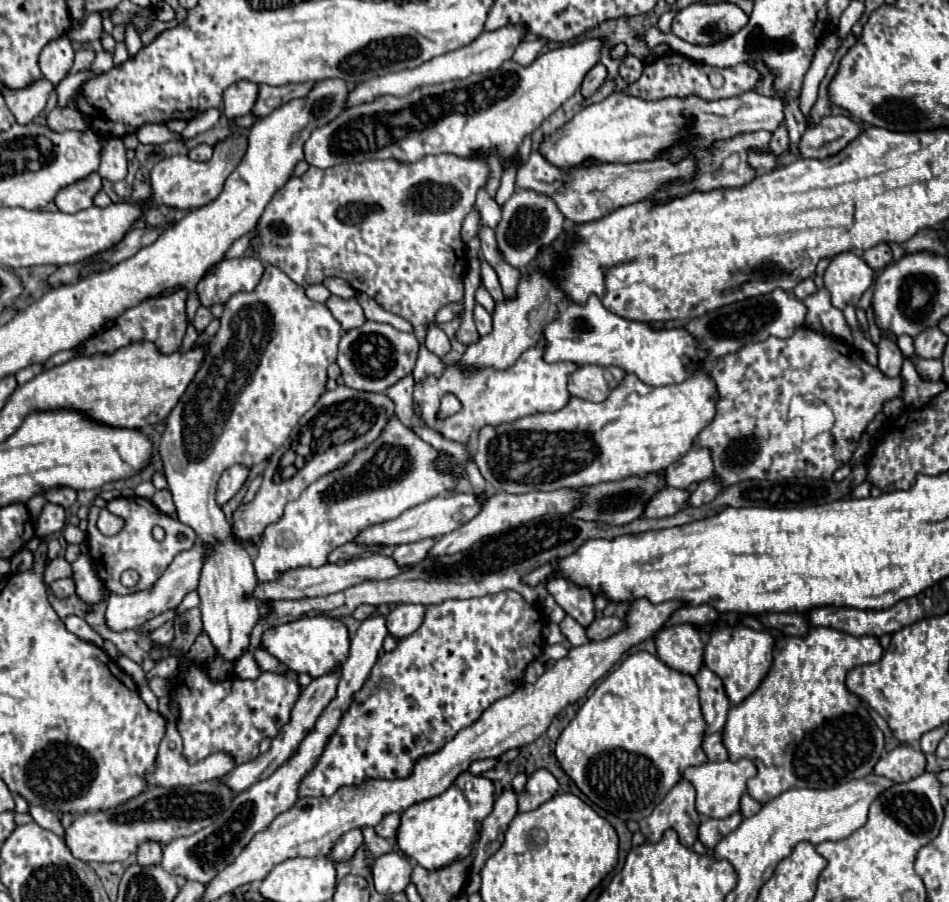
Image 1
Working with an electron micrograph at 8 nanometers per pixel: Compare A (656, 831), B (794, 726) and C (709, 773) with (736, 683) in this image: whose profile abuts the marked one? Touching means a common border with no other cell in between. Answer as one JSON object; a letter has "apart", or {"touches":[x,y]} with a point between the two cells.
{"A":"apart","B":{"touches":[765,675]},"C":"apart"}

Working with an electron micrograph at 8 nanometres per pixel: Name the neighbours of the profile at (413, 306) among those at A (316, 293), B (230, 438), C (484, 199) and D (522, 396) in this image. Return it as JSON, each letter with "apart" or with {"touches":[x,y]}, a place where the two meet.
{"A":{"touches":[313,284]},"B":{"touches":[285,274]},"C":{"touches":[476,197]},"D":{"touches":[432,374]}}

